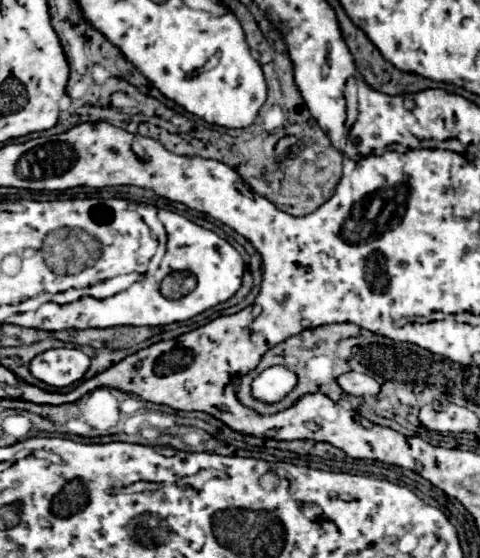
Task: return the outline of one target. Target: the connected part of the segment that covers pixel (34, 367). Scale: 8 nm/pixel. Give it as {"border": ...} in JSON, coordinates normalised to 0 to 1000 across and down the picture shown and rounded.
{"border":[[[113,624],[67,642],[58,659],[83,685],[133,695],[163,685],[183,667],[188,642],[163,624]]]}

